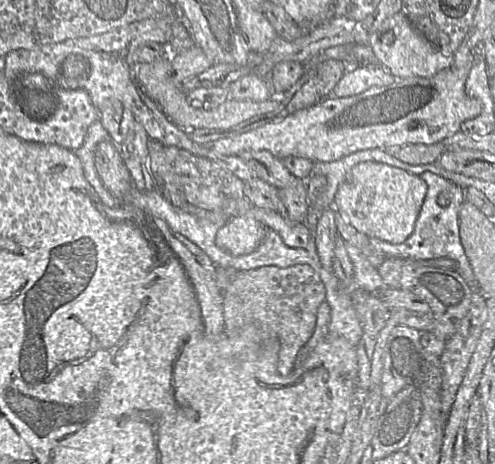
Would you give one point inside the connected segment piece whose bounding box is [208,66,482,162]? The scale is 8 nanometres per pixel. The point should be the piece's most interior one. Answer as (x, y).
(413, 110)

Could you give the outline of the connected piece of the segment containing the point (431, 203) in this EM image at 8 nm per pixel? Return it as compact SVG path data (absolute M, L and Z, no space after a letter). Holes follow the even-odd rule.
M429 171L423 172L419 176L427 184L427 193L412 234L404 242L399 244L388 243L376 238L370 238L370 244L377 253L384 254L388 257L409 258L414 260L450 258L456 261L457 268L455 271L463 277L470 289L478 290L473 271L459 237L458 216L464 201L464 189ZM441 192L446 192L450 197L450 202L447 206L439 206L437 204L437 196Z

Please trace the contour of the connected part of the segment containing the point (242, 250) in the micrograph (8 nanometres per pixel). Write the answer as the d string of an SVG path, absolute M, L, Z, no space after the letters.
M235 216L220 227L215 244L234 256L249 254L260 245L266 230L267 227L251 216Z

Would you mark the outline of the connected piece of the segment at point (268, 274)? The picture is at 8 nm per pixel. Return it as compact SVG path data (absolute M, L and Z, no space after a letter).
M310 265L262 266L238 271L222 296L224 333L255 342L276 339L279 343L277 370L287 375L298 351L313 332L318 307L325 300L325 287Z

